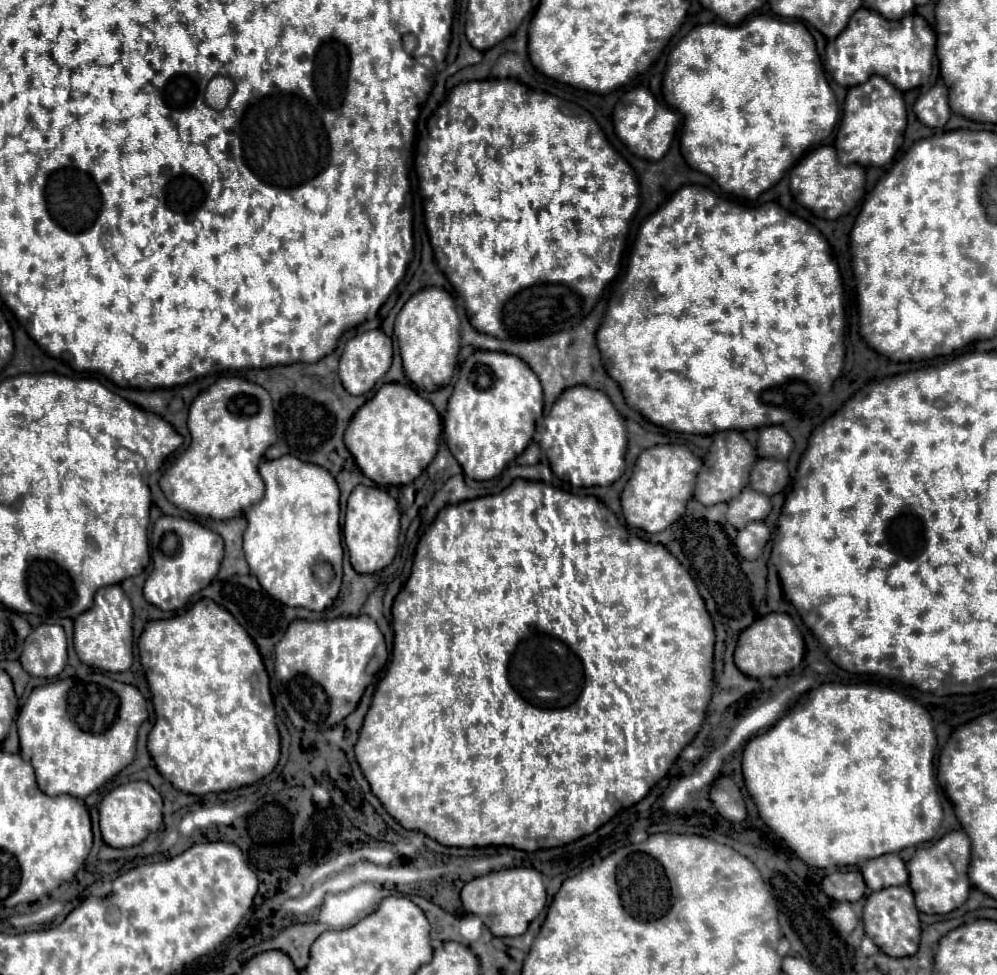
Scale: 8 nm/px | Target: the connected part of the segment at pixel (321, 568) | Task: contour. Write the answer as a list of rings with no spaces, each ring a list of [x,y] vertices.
[[[290,454],[286,456],[280,456],[278,460],[266,460],[260,464],[260,476],[266,484],[266,494],[264,498],[250,506],[246,510],[245,517],[248,520],[248,528],[243,535],[243,550],[246,562],[250,566],[250,574],[254,574],[260,582],[260,586],[272,596],[276,598],[278,602],[286,604],[286,606],[302,606],[306,610],[314,610],[314,612],[322,612],[324,608],[328,608],[332,604],[332,600],[338,596],[338,590],[340,590],[340,580],[342,580],[342,556],[344,556],[344,550],[342,550],[342,536],[340,536],[340,504],[338,504],[338,498],[340,498],[340,490],[338,490],[338,484],[334,480],[334,476],[324,470],[322,466],[316,466],[316,464],[310,464],[310,462],[302,462]]]

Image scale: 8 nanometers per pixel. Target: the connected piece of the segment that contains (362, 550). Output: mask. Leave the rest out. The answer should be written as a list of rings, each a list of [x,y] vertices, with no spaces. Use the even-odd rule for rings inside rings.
[[[356,486],[348,498],[344,514],[344,542],[350,552],[352,568],[358,574],[374,574],[386,568],[398,552],[400,512],[396,500],[376,486]]]

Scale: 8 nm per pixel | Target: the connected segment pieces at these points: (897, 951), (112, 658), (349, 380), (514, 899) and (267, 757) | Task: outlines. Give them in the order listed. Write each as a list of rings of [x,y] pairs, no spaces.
[[[892,886],[872,892],[864,904],[864,930],[866,936],[888,956],[904,958],[914,956],[920,944],[920,918],[914,906],[914,894],[908,886]]]
[[[120,586],[100,588],[94,596],[94,606],[74,620],[74,650],[78,658],[106,672],[126,672],[132,666],[132,606]]]
[[[380,328],[356,334],[346,342],[340,358],[342,386],[352,396],[366,394],[388,372],[390,364],[392,340]]]
[[[508,868],[490,872],[486,876],[470,880],[462,892],[464,910],[482,918],[494,936],[520,936],[526,932],[528,924],[546,906],[546,888],[542,874],[534,868]]]
[[[198,600],[186,614],[182,616],[174,616],[168,620],[156,620],[156,622],[148,622],[142,636],[140,636],[140,662],[142,668],[146,672],[146,680],[152,692],[152,704],[154,707],[154,721],[152,730],[148,734],[148,752],[152,760],[156,762],[158,772],[178,790],[186,792],[186,794],[208,794],[208,792],[224,792],[224,790],[236,790],[240,786],[248,786],[260,778],[264,778],[266,774],[270,774],[274,770],[274,766],[278,763],[280,756],[280,736],[278,736],[278,728],[276,726],[276,714],[274,704],[272,704],[272,694],[270,694],[270,686],[268,686],[268,672],[262,664],[260,652],[256,648],[256,644],[252,642],[252,638],[248,636],[248,632],[236,622],[236,618],[232,618],[232,614],[228,610],[224,610],[222,606],[218,606],[212,600]]]

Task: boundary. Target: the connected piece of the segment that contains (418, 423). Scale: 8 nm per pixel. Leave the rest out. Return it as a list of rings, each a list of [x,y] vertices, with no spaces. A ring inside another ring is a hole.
[[[384,384],[352,418],[344,444],[364,476],[380,486],[412,484],[432,462],[442,432],[436,408],[416,390],[404,384]]]

